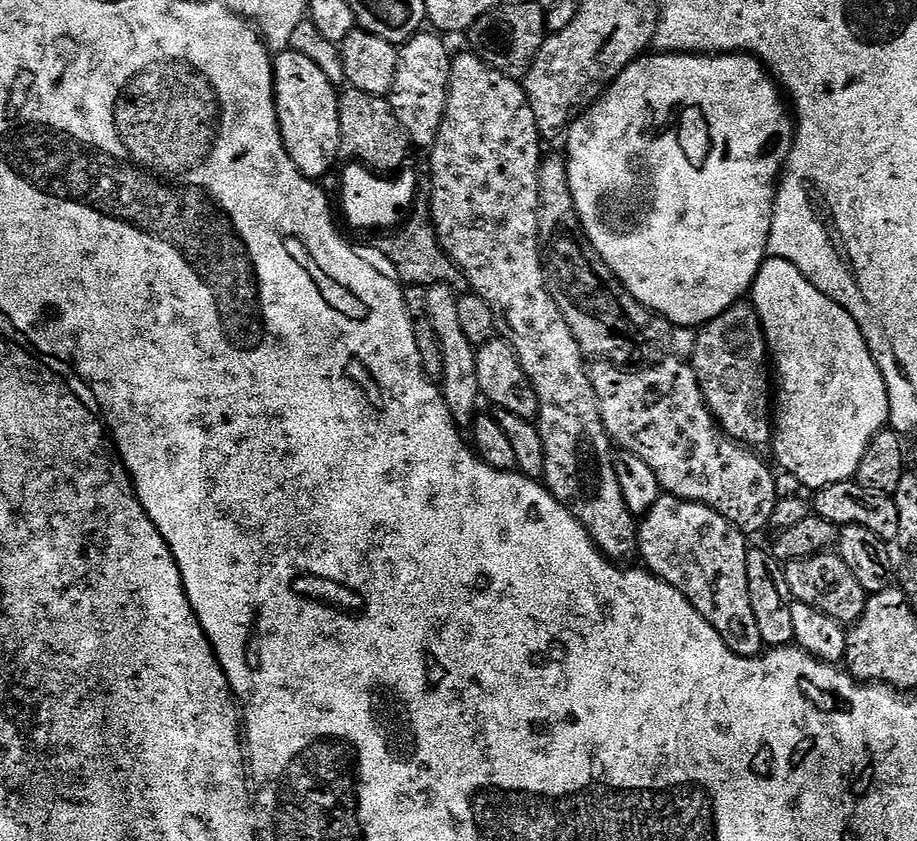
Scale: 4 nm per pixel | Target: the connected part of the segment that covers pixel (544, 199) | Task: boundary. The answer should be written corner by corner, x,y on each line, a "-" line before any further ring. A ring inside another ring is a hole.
545,155
541,159
538,186
540,247
546,257
548,287
581,352
593,361
613,364
625,370
653,368
669,359
672,356
674,326
636,301
588,241
570,194
568,162
563,155

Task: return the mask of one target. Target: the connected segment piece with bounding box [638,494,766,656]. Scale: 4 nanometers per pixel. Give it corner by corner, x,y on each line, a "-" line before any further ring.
661,495
660,501
651,508
647,516
638,524
638,556
643,567
653,576
660,577
674,586
710,622
710,626
720,635
722,642
739,656
758,656
765,651
762,633
754,619
754,609
750,606
750,586
746,582
746,558
750,547
745,533
740,532
722,514
710,510
704,504
680,500
676,496

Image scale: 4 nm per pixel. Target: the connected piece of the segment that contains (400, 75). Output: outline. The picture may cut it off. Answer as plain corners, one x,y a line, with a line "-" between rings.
421,30
399,45
398,70
394,74
394,86
386,99
392,105
394,118
402,122
409,141
424,150
431,149
438,138
448,105
448,83
452,69
453,53
444,45
445,37
432,30

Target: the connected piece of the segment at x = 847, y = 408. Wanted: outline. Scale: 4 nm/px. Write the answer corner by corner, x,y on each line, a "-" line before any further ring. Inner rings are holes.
769,255
763,266
758,270
750,289
750,303
756,309
758,318
762,322
764,337
768,343
768,354
770,357
771,367
774,369
774,427
772,429
772,442
770,452
776,455
776,460
781,464
780,468
789,472
798,478
805,489
819,490
837,484
846,482
855,477
858,466
870,446
870,442
879,432
889,427
888,415
890,414
890,398
888,397
888,387
882,378
882,370
878,370
878,362
870,354
870,346
866,346
866,338
862,338
862,330
858,330
858,322
838,306
822,290
818,290
811,284
804,275
790,261
782,259
781,256

